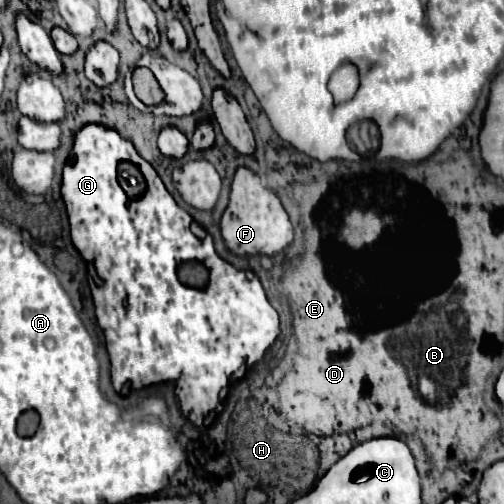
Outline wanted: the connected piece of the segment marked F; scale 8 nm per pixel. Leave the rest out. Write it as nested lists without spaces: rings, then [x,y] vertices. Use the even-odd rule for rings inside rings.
[[[239,167],[235,173],[231,201],[221,219],[221,237],[225,241],[225,247],[233,255],[241,255],[241,257],[245,255],[275,257],[279,251],[283,251],[293,243],[293,227],[279,197],[267,191],[251,169]]]

